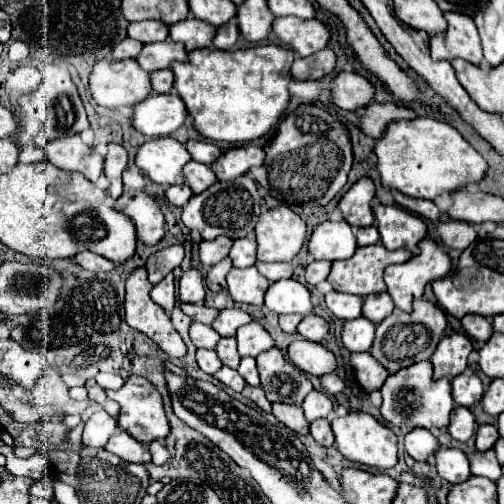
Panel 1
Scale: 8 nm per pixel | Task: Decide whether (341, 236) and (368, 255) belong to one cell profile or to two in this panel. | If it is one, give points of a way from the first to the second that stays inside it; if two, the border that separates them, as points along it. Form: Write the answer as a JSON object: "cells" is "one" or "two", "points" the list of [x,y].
{"cells":"two","points":[[332,263],[335,260],[344,260],[350,258],[356,252],[356,249],[358,247]]}

